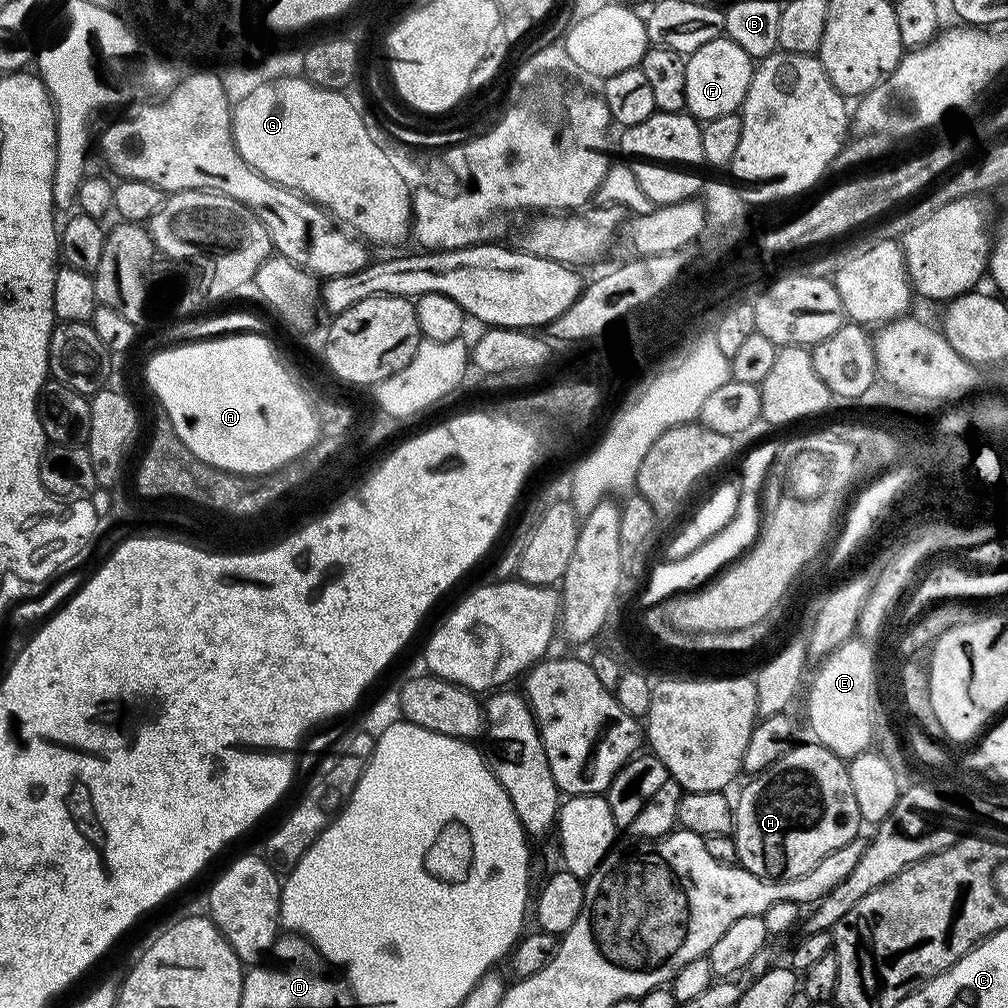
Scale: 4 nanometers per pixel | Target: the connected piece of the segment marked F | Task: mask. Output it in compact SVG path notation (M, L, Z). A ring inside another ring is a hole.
M727 38L711 40L706 46L698 46L687 57L686 102L684 107L690 116L703 122L722 118L722 114L739 113L741 104L750 89L754 61L734 41Z

